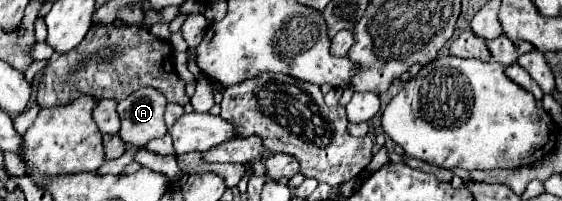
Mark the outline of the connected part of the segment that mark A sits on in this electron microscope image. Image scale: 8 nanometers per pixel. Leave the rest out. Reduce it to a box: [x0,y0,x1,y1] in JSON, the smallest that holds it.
[116,89,168,149]

